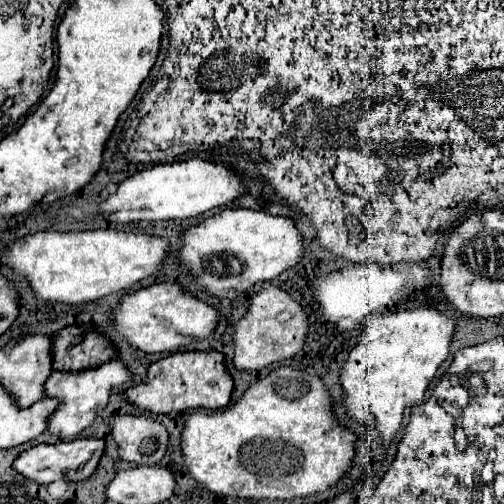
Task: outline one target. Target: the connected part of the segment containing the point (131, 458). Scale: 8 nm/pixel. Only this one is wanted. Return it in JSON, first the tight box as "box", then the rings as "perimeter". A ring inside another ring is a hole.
{"box":[110,416,168,466],"perimeter":[[[116,416],[110,436],[122,460],[146,466],[154,466],[164,456],[168,444],[166,428],[148,416]]]}

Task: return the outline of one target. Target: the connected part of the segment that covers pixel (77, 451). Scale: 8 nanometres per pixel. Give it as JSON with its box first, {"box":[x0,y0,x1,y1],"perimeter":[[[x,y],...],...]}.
{"box":[12,438,104,484],"perimeter":[[[96,438],[70,440],[70,442],[58,442],[58,444],[38,444],[18,454],[12,468],[24,478],[38,484],[48,484],[56,480],[86,480],[96,470],[102,450],[104,450],[104,440],[96,440]]]}

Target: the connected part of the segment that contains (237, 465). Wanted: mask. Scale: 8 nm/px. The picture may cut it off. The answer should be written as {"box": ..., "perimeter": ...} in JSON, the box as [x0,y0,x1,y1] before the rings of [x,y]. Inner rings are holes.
{"box":[180,366,356,500],"perimeter":[[[280,366],[270,370],[266,376],[262,376],[256,384],[252,384],[234,404],[226,406],[224,410],[216,410],[216,412],[194,412],[186,418],[182,434],[180,434],[180,452],[184,458],[184,468],[192,474],[192,478],[196,482],[200,482],[204,488],[208,488],[210,492],[218,494],[218,496],[236,496],[242,500],[286,500],[286,498],[306,498],[312,496],[316,492],[324,492],[328,490],[332,484],[336,484],[342,474],[350,468],[350,460],[354,458],[354,442],[356,442],[356,434],[348,432],[346,428],[340,428],[340,424],[332,418],[330,414],[330,396],[322,384],[322,380],[318,376],[310,376],[302,370],[294,370],[290,366]]]}

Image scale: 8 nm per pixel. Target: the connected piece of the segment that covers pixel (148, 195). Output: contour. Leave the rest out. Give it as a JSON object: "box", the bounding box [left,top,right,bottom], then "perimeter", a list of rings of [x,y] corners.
{"box":[98,158,242,224],"perimeter":[[[192,158],[178,164],[160,164],[136,172],[118,184],[118,190],[98,206],[98,212],[102,212],[102,216],[114,224],[130,224],[142,220],[184,220],[232,202],[236,196],[240,196],[242,188],[242,178],[224,164]]]}

